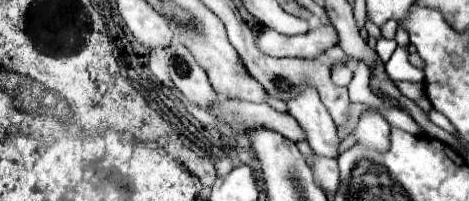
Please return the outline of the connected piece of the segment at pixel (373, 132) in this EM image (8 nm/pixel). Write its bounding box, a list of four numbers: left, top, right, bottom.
[355,111,389,151]

